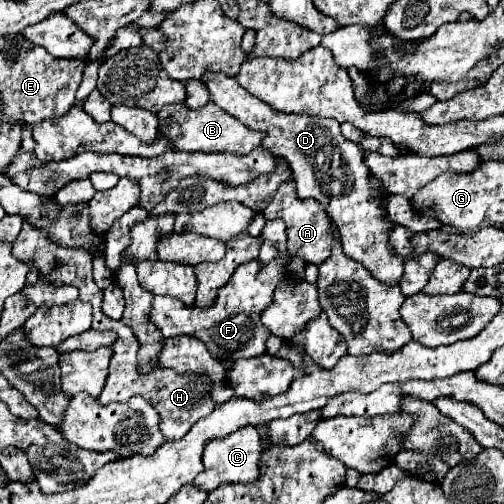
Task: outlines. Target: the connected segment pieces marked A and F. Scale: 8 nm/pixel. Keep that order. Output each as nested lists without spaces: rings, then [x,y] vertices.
[[[295,181],[291,183],[283,183],[283,187],[279,187],[279,191],[275,193],[275,199],[271,201],[271,205],[263,211],[265,219],[283,219],[287,223],[287,251],[291,257],[301,257],[307,263],[313,265],[321,265],[323,261],[327,261],[327,255],[331,255],[331,221],[327,217],[327,213],[323,211],[323,207],[319,207],[319,203],[315,199],[299,199],[297,191],[295,191]]]
[[[259,259],[249,261],[235,269],[233,277],[225,287],[219,289],[215,305],[209,309],[185,307],[179,299],[155,297],[149,313],[149,321],[161,331],[163,337],[193,335],[201,339],[215,359],[247,359],[263,355],[263,343],[271,335],[259,321],[261,311],[273,301],[273,291],[279,279],[285,275],[279,259],[273,259],[269,265],[263,265]]]

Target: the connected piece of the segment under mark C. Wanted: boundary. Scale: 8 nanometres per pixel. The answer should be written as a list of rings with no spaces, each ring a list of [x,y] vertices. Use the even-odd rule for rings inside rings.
[[[241,427],[235,433],[223,439],[211,439],[203,451],[205,471],[195,477],[195,485],[205,491],[217,489],[221,483],[251,483],[259,477],[259,455],[261,455],[261,439],[255,427]]]

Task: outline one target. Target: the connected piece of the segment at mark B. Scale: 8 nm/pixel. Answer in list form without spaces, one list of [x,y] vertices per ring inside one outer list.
[[[207,103],[205,107],[195,111],[187,109],[185,105],[171,105],[171,107],[163,107],[163,111],[159,111],[157,117],[159,117],[159,133],[167,135],[171,143],[175,143],[175,149],[179,151],[205,151],[205,153],[223,151],[223,153],[247,155],[263,141],[261,131],[253,131],[245,127],[239,119],[227,115],[215,103]]]

